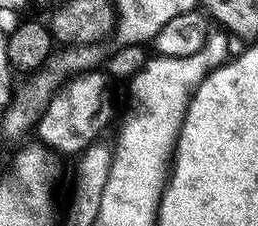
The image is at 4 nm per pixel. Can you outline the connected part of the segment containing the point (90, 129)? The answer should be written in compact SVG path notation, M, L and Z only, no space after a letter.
M99 71L78 74L59 86L37 122L38 140L48 148L78 155L100 140L99 132L111 121L111 93Z

